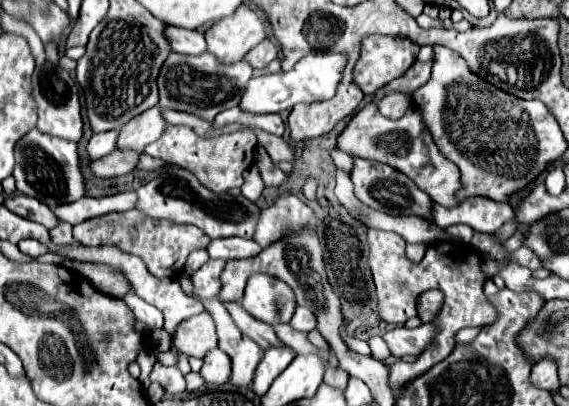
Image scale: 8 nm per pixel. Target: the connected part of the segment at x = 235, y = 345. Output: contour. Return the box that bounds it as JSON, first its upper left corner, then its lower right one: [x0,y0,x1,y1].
[202,300,262,386]

